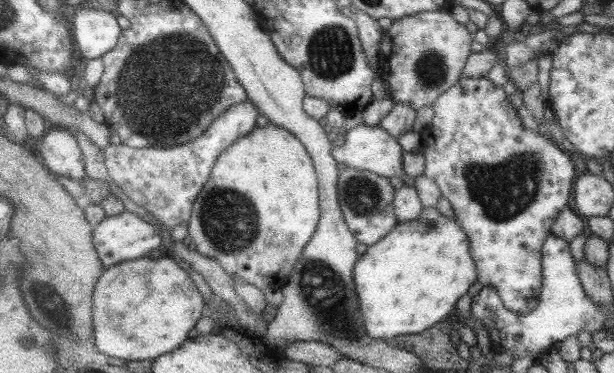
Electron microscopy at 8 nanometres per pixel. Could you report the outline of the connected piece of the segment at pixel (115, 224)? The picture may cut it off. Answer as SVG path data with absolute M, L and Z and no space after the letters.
M124 210L124 213L116 216L106 216L93 229L93 242L104 269L117 263L138 259L157 254L162 243L158 227L148 224L140 216Z

